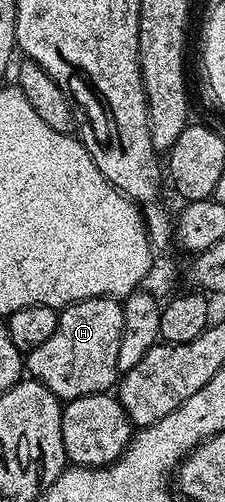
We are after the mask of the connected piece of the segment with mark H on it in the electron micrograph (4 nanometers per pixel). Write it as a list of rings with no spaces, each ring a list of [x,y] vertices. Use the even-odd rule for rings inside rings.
[[[114,297],[85,299],[61,308],[52,335],[25,356],[25,370],[62,401],[109,392],[120,375],[116,353],[124,325],[122,308]]]

